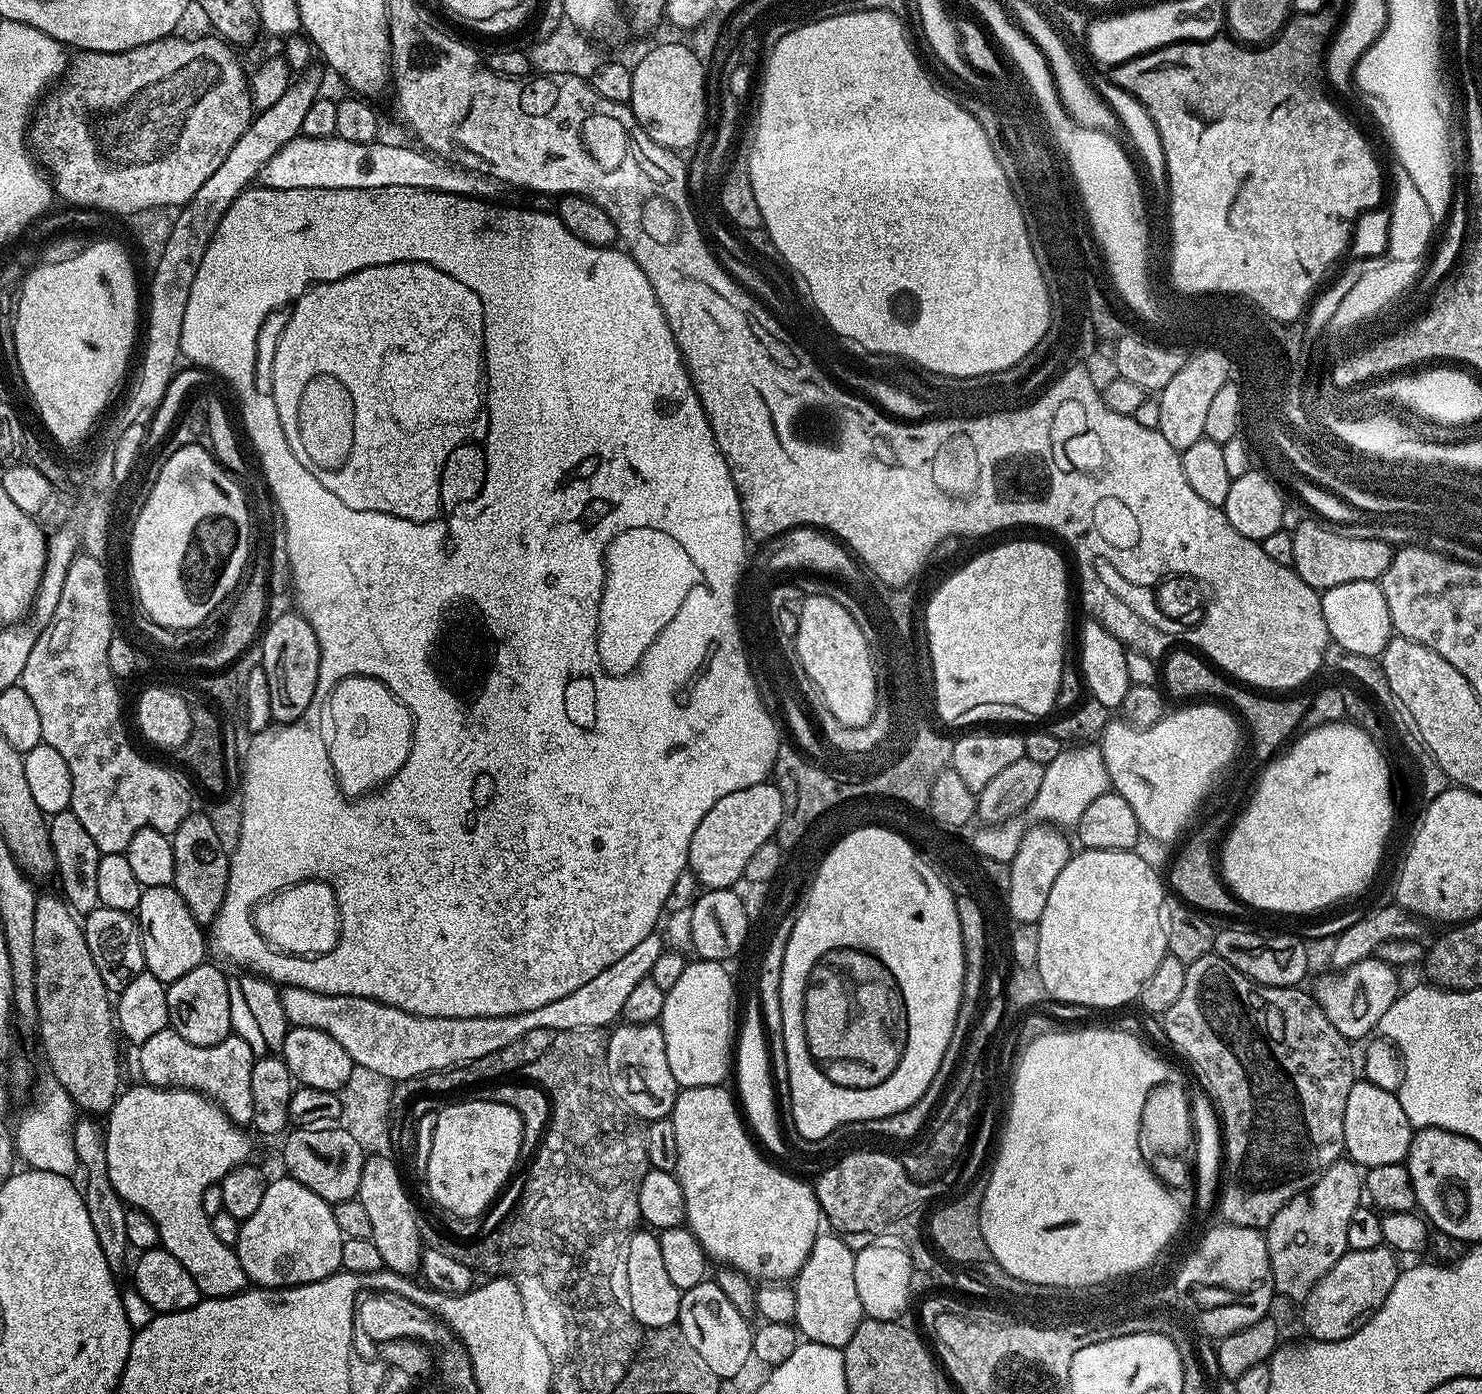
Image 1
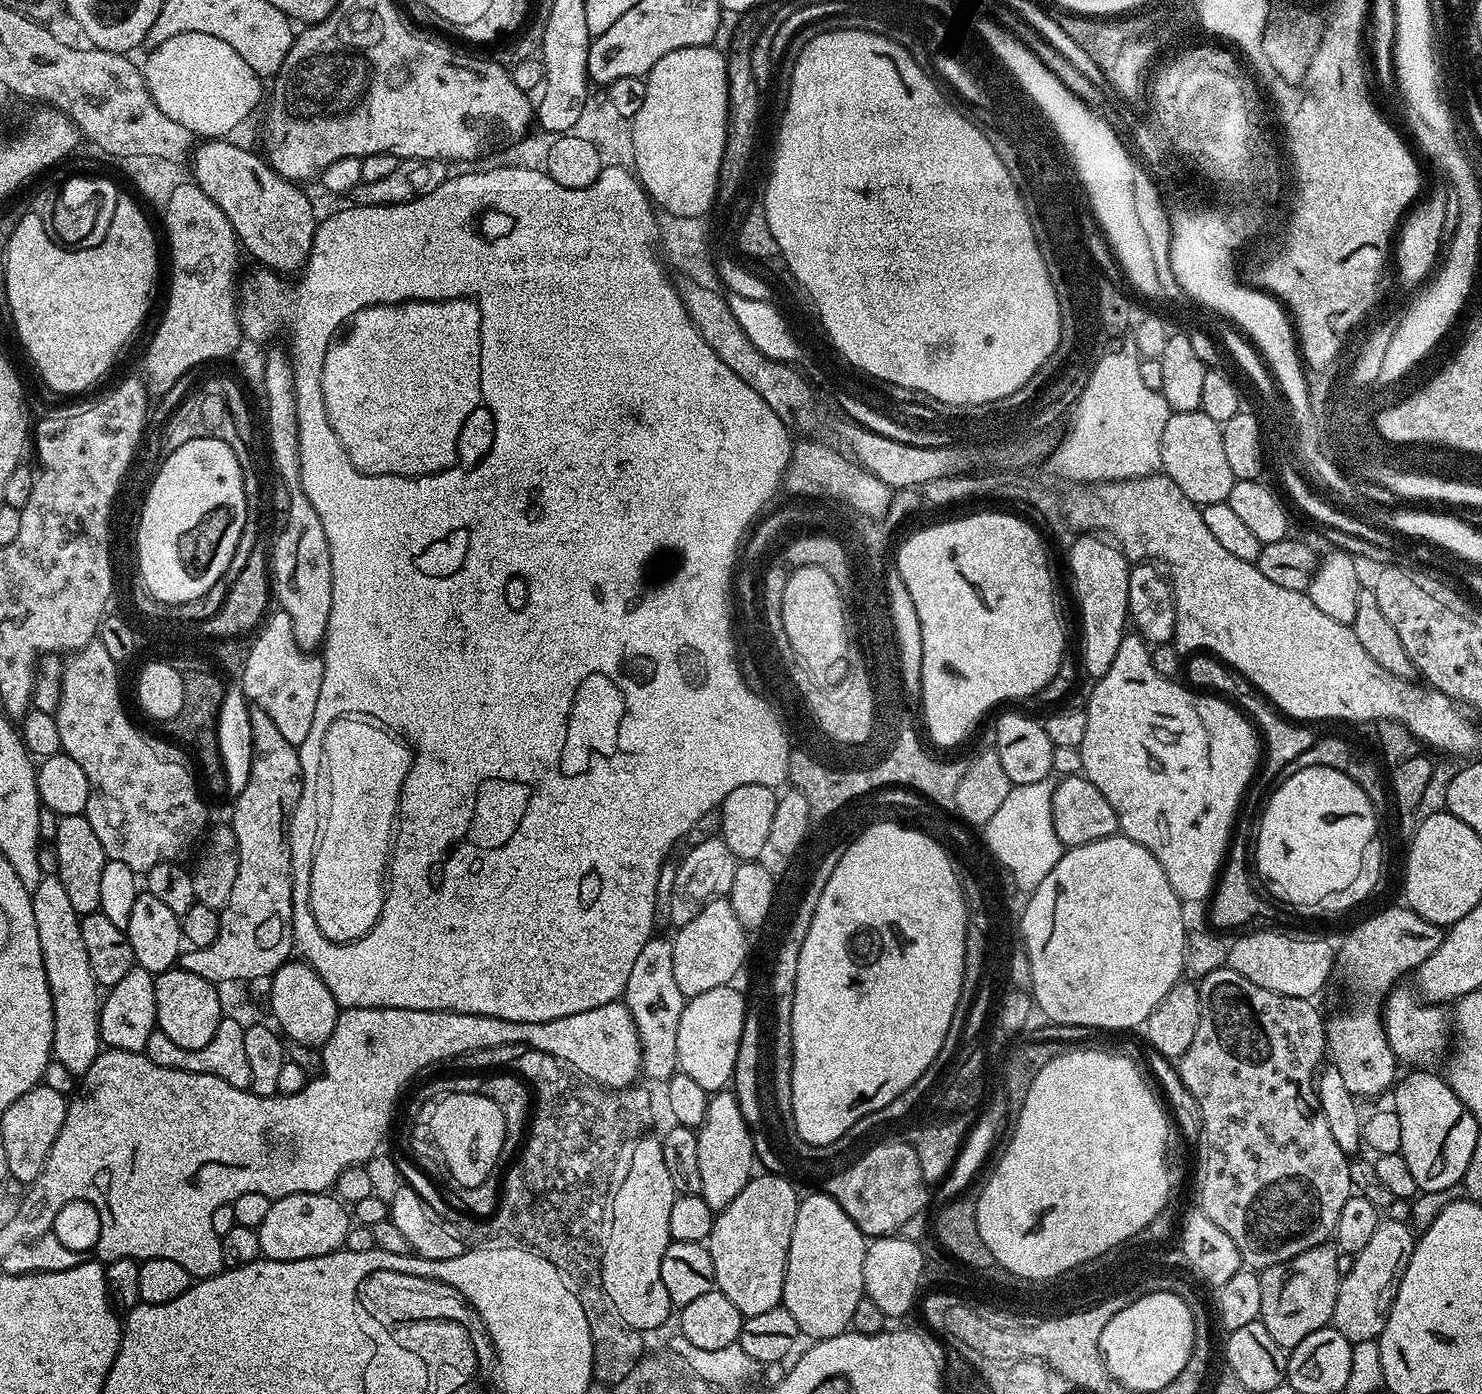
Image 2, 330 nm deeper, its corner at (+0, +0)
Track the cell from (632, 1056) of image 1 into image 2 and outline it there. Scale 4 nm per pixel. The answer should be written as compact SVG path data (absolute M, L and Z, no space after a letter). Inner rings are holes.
M653 938L646 942L646 946L642 946L642 954L638 954L634 970L630 970L630 978L624 987L622 1003L630 1010L634 1026L638 1030L642 1050L640 1067L643 1075L661 1082L671 1080L678 1071L678 1022L682 1018L686 1003L682 990L678 990L678 981L674 979L671 939Z

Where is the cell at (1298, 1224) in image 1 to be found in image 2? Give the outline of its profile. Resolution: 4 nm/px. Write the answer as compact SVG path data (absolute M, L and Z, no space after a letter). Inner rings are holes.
M1331 1243L1319 1244L1285 1264L1275 1264L1259 1273L1262 1286L1259 1320L1265 1324L1274 1342L1284 1342L1284 1350L1296 1348L1298 1342L1314 1334L1314 1330L1322 1330L1331 1325L1342 1275L1339 1258L1337 1249Z

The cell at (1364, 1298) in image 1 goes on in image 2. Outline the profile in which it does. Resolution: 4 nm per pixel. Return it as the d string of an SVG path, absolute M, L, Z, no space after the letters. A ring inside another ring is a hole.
M1381 1219L1378 1230L1370 1237L1370 1242L1351 1257L1352 1265L1347 1265L1338 1286L1338 1302L1334 1302L1331 1327L1336 1328L1353 1344L1363 1340L1376 1340L1386 1326L1390 1306L1398 1294L1398 1286L1410 1266L1412 1251L1416 1248L1417 1237L1413 1229L1403 1220Z

